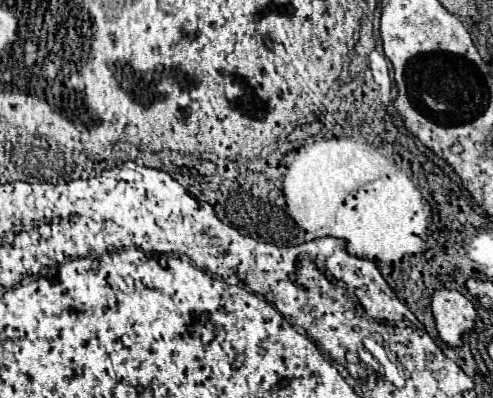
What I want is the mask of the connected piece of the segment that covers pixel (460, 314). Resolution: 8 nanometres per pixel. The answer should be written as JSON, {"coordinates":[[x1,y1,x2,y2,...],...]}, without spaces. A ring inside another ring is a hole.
{"coordinates":[[442,289,434,293,432,313,436,319,438,337,448,347,460,347,462,335,476,323,476,309,472,301,454,289]]}

